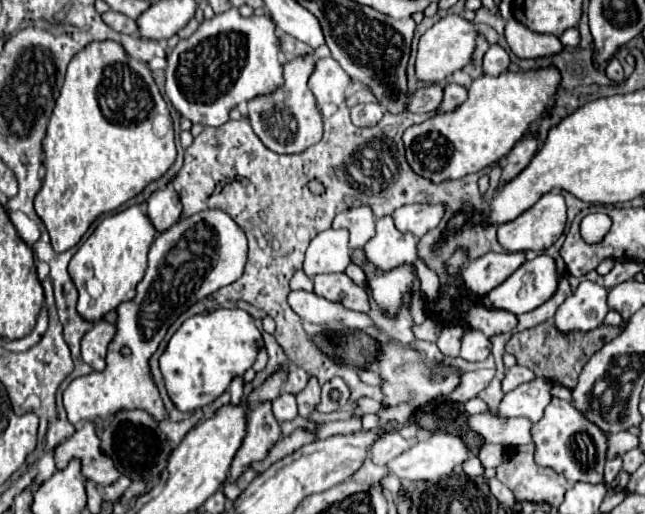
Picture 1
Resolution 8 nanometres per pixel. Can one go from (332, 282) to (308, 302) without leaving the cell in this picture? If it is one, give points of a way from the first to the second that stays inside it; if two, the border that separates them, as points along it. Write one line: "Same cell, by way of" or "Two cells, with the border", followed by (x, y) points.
Two cells, with the border (314, 292), (317, 295), (320, 295), (321, 297), (328, 299), (329, 301), (342, 303), (347, 309), (368, 313)

